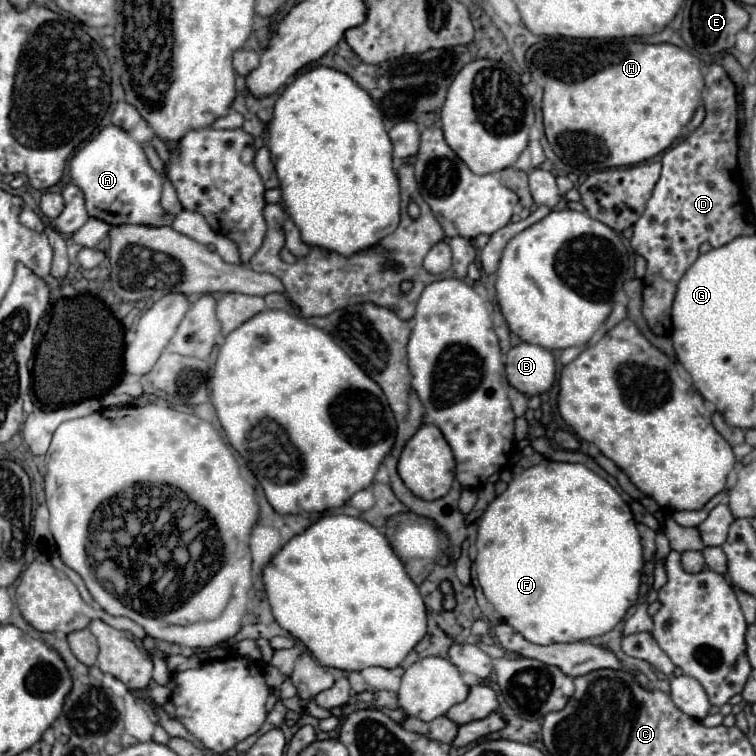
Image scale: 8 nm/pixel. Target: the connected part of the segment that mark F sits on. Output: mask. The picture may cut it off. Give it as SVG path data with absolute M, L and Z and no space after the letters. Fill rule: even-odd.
M546 460L542 464L530 466L522 474L518 474L508 488L496 496L486 512L480 518L478 524L478 536L476 536L476 572L478 572L478 584L488 598L488 602L496 608L496 612L502 616L506 624L516 628L526 640L536 644L548 645L552 642L578 642L588 640L592 636L602 636L610 632L626 614L626 610L636 602L640 580L642 580L642 546L640 546L640 534L636 530L636 520L630 512L630 506L620 498L620 494L598 474L588 470L584 464L568 464L568 462L552 462Z

